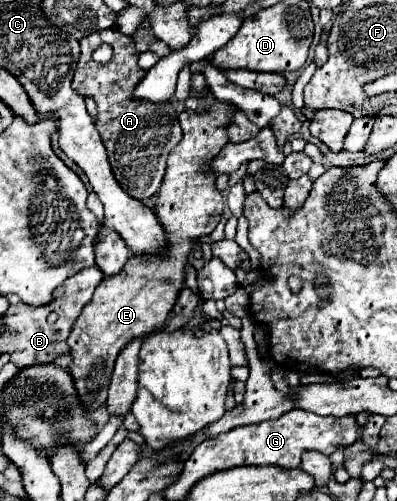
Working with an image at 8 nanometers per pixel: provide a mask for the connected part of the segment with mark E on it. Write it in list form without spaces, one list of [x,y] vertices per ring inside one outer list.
[[[214,101],[206,113],[196,113],[184,109],[180,113],[182,141],[168,155],[166,175],[156,197],[156,217],[164,225],[168,237],[168,257],[130,257],[122,273],[116,277],[104,277],[96,287],[92,301],[84,307],[76,319],[72,333],[68,337],[68,347],[72,363],[68,373],[74,379],[80,403],[86,413],[102,407],[106,401],[106,391],[110,385],[112,369],[120,351],[134,339],[146,337],[158,331],[168,317],[186,279],[186,265],[190,255],[190,243],[200,237],[208,237],[224,209],[222,193],[216,189],[216,175],[210,167],[212,159],[228,143],[228,121],[232,121],[234,105],[224,101]]]

